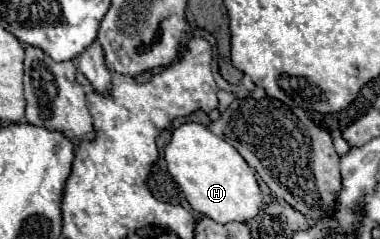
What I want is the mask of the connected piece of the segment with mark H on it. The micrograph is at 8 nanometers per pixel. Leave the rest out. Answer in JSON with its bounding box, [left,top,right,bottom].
[165,123,263,223]

